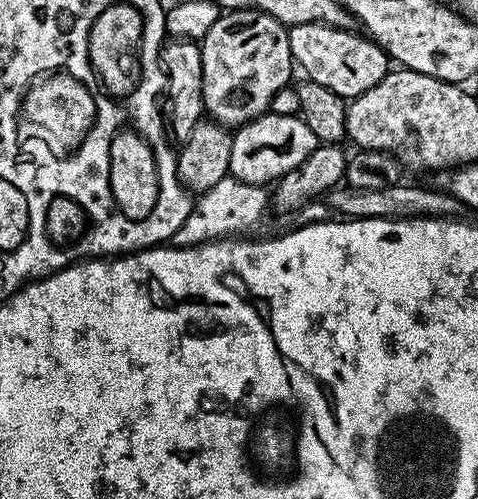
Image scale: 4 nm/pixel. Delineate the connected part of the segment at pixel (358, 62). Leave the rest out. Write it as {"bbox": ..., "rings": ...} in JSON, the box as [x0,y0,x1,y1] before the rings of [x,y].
{"bbox":[288,23,391,101],"rings":[[[311,23],[288,28],[288,33],[294,64],[300,70],[301,67],[305,70],[304,74],[308,79],[319,85],[327,85],[327,89],[331,89],[331,93],[340,95],[346,101],[351,101],[357,95],[367,93],[367,89],[379,85],[379,81],[383,81],[383,77],[388,75],[391,70],[391,60],[385,54],[384,49],[356,30],[345,30],[343,28],[333,28],[327,24]]]}

